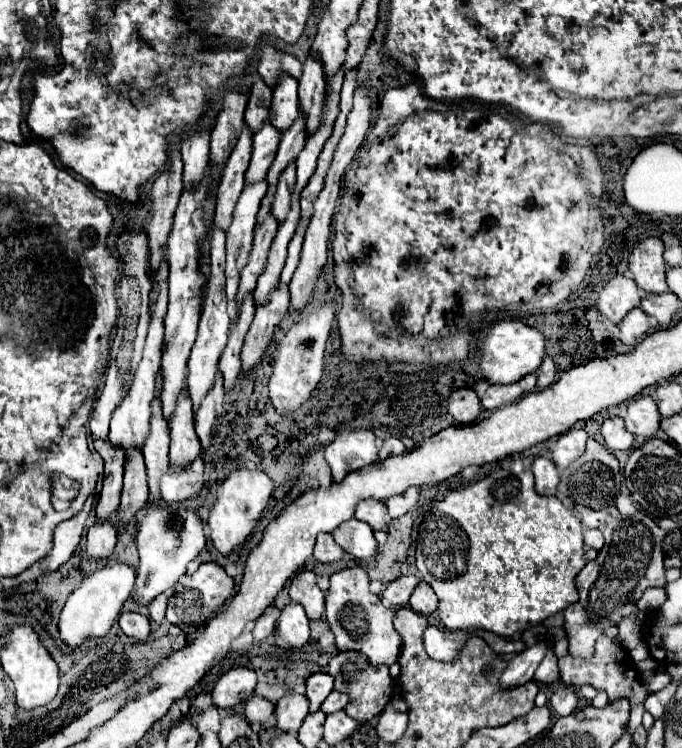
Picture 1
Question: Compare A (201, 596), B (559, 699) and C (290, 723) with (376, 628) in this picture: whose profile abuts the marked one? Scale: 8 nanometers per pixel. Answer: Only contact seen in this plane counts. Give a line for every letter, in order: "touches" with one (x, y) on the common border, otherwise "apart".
A: apart
B: apart
C: apart

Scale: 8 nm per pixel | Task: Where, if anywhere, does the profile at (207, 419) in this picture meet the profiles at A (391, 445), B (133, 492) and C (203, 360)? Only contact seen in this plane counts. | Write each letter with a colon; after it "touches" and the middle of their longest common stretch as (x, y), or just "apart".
A: apart
B: apart
C: touches (207, 392)

